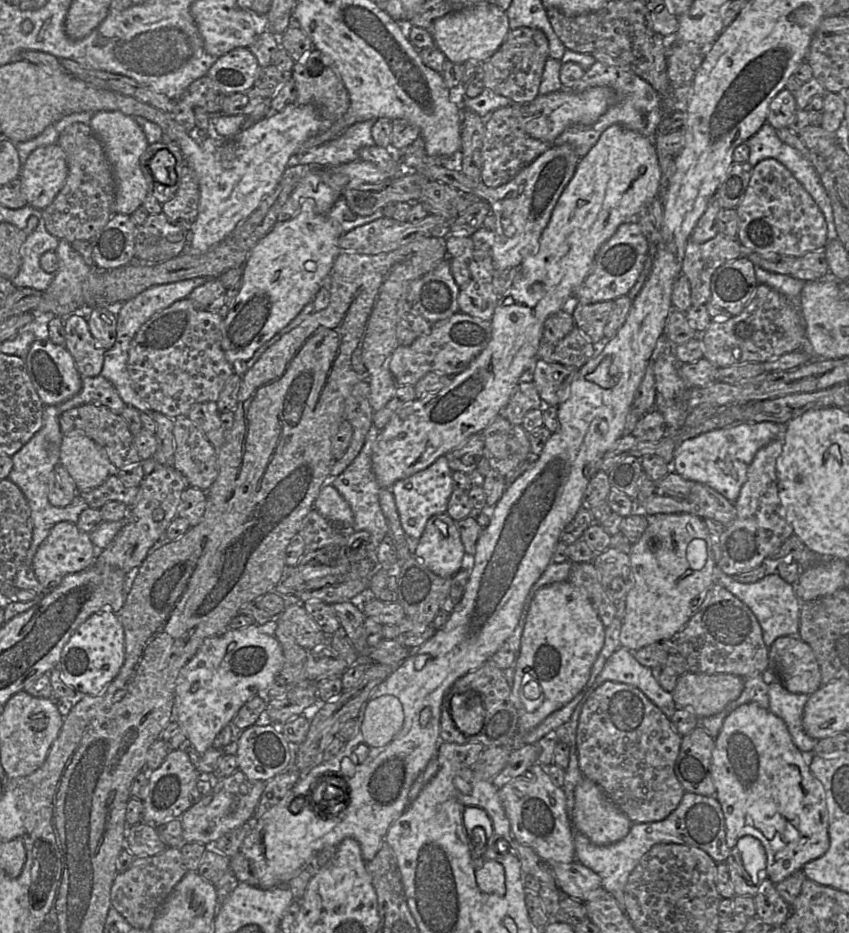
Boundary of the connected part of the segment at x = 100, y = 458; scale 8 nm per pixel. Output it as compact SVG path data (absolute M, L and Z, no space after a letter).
M77 430L63 435L59 463L72 477L78 493L97 488L115 473L105 451Z

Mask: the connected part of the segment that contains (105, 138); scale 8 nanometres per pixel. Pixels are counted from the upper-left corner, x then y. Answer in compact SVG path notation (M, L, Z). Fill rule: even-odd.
M98 111L92 114L91 129L99 138L113 171L115 182L115 213L131 215L143 205L148 185L140 169L140 157L149 143L141 127L132 116L120 111Z

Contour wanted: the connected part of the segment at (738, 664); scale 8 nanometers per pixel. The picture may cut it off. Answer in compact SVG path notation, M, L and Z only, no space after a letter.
M713 583L699 609L674 636L689 672L732 674L742 678L766 673L770 669L769 647L762 638L761 626L753 612L736 596L718 583Z

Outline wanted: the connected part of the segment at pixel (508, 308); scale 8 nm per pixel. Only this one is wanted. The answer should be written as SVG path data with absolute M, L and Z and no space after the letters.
M612 125L608 127L598 139L597 143L589 150L589 152L580 158L574 175L562 191L558 198L555 207L553 208L549 223L543 230L539 239L539 248L537 253L526 256L518 267L518 273L511 287L501 296L498 296L498 302L493 312L491 322L491 338L486 348L469 364L462 372L451 376L451 381L448 385L436 392L431 392L423 398L416 398L414 401L404 405L398 409L392 416L387 425L380 430L378 437L373 445L372 467L376 480L381 488L391 488L398 480L408 478L409 476L424 470L430 466L437 458L446 455L448 452L460 447L468 438L481 431L507 406L512 393L520 382L522 374L532 369L534 371L535 362L537 359L537 351L543 339L543 325L545 320L552 314L567 309L570 301L573 299L574 292L582 284L584 279L590 273L595 256L600 247L608 241L616 232L618 227L630 220L636 221L636 217L641 208L650 200L658 196L661 192L661 167L658 161L657 151L652 138L645 137L635 131L627 129L621 125Z

